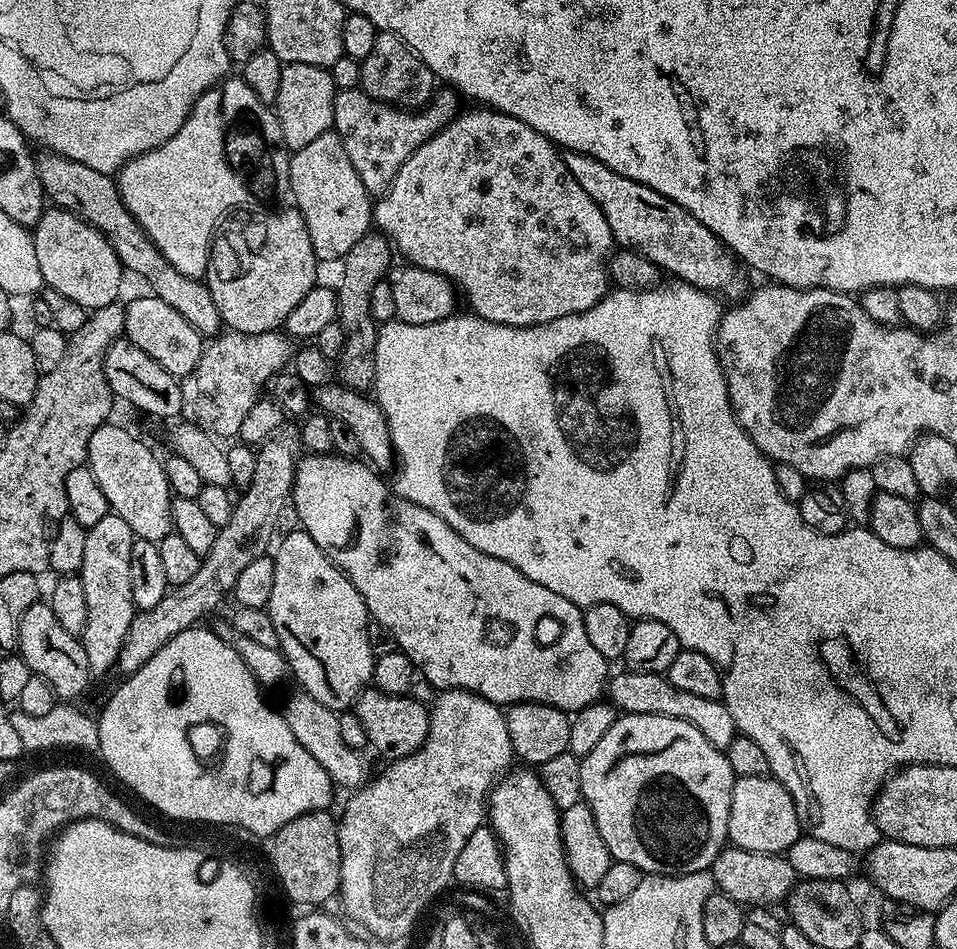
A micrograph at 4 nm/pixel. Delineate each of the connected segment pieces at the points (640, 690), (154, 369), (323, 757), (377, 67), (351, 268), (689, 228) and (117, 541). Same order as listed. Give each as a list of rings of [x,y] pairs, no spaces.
[[[620,670],[617,676],[615,673],[609,679],[606,685],[606,696],[624,714],[658,714],[666,718],[682,718],[698,730],[702,730],[702,734],[706,734],[706,738],[715,748],[727,750],[732,739],[738,735],[736,723],[727,704],[720,700],[697,698],[686,690],[678,690],[678,686],[674,686],[674,682],[670,682],[667,675],[662,672],[642,674]]]
[[[118,339],[106,350],[104,377],[108,389],[112,391],[117,401],[125,400],[126,403],[133,404],[138,411],[145,412],[148,416],[157,416],[160,420],[180,416],[182,410],[180,380],[174,374],[162,370],[162,366],[158,366],[158,362],[154,362],[154,358],[146,354],[146,350],[138,350],[138,346],[131,344],[128,339]]]
[[[296,690],[296,693],[285,702],[284,708],[282,707],[282,715],[290,726],[290,730],[294,732],[294,738],[298,738],[298,742],[302,742],[306,750],[310,750],[314,762],[322,766],[326,774],[330,774],[332,783],[337,789],[355,790],[369,779],[368,768],[364,765],[363,758],[360,757],[363,755],[357,749],[346,746],[346,742],[342,742],[338,715],[331,708],[322,706],[322,702],[310,698],[307,692]]]
[[[377,31],[370,54],[360,61],[360,86],[371,100],[382,100],[405,110],[419,110],[432,99],[438,81],[416,55],[392,32]]]
[[[369,234],[360,239],[346,254],[340,268],[340,284],[335,285],[336,289],[336,314],[338,323],[344,332],[344,346],[338,355],[338,376],[344,387],[353,390],[368,390],[373,387],[376,378],[376,333],[378,331],[377,321],[372,319],[370,310],[370,294],[374,291],[374,286],[379,280],[385,279],[388,275],[389,268],[393,267],[394,249],[389,244],[387,238],[379,234]]]
[[[565,151],[563,157],[566,170],[570,170],[570,174],[574,174],[574,182],[578,182],[578,186],[582,186],[582,190],[586,190],[586,194],[590,194],[590,198],[594,198],[594,202],[602,210],[612,231],[612,239],[621,249],[632,249],[637,254],[645,256],[658,269],[664,272],[666,270],[674,275],[671,277],[677,278],[685,284],[692,284],[704,292],[711,292],[725,301],[728,299],[728,302],[736,302],[745,295],[746,287],[744,288],[744,276],[740,273],[741,265],[721,244],[719,238],[706,226],[702,226],[702,222],[698,222],[698,218],[694,218],[694,214],[690,214],[682,206],[678,206],[678,202],[658,194],[658,190],[650,190],[650,186],[646,186],[642,182],[634,182],[630,178],[610,170],[610,166],[598,162],[598,158],[587,156],[581,152],[569,151]]]
[[[114,514],[102,518],[102,522],[86,531],[86,551],[82,553],[78,575],[82,590],[86,590],[86,626],[82,643],[93,674],[117,667],[122,642],[126,642],[126,632],[138,611],[130,594],[130,546],[133,539],[130,526]]]

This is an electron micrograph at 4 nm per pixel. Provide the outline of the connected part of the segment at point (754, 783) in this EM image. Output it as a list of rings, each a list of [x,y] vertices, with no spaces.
[[[738,776],[734,782],[734,790],[730,794],[730,818],[728,819],[728,840],[731,847],[750,850],[751,852],[775,852],[777,854],[787,853],[794,842],[802,834],[798,810],[794,806],[794,798],[782,786],[782,782],[775,776]]]

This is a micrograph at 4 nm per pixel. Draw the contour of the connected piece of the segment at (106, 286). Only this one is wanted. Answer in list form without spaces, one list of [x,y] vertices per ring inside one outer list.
[[[45,207],[32,232],[32,241],[47,287],[89,310],[117,303],[119,296],[116,295],[120,292],[120,279],[126,276],[125,269],[121,268],[120,259],[106,237],[88,221],[64,208]]]

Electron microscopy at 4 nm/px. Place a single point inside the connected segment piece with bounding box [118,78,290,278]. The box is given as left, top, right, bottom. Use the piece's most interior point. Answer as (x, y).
(179, 192)

